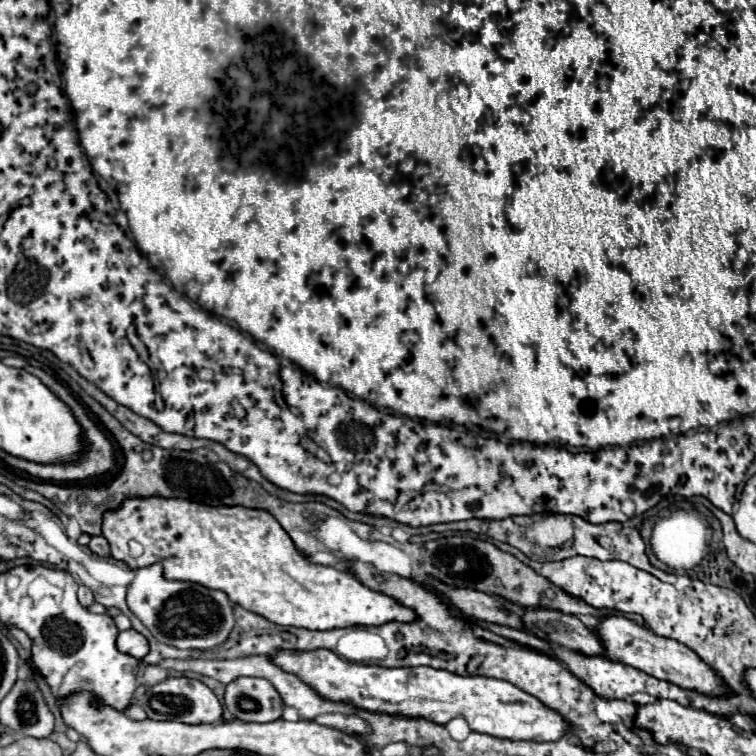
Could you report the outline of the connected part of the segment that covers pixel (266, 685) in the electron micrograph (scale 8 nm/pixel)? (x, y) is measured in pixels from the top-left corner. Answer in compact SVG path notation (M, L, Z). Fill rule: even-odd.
M243 676L227 684L225 706L241 722L273 722L281 716L283 700L271 682Z

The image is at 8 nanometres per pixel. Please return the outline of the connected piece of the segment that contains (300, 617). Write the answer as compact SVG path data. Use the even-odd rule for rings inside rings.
M163 496L125 498L117 510L103 514L103 536L109 540L111 556L123 560L129 568L163 564L167 580L187 580L223 590L233 604L279 626L333 630L417 620L411 608L367 588L351 572L309 562L293 546L281 524L265 510L207 506L203 502ZM129 540L137 540L143 546L139 558L129 556Z

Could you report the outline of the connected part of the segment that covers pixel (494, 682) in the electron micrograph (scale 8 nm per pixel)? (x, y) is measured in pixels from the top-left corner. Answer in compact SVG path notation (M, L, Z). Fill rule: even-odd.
M331 650L313 652L277 652L275 664L307 680L327 700L351 702L369 712L395 712L403 716L423 716L437 724L463 716L473 732L507 740L559 740L571 732L571 724L555 710L547 708L535 696L519 690L511 682L487 676L459 676L435 668L383 668L357 664L339 658Z

